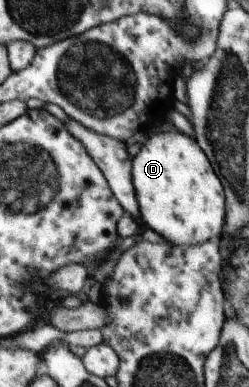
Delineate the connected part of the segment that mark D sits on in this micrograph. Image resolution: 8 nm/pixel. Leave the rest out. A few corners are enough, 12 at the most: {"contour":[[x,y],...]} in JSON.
{"contour":[[196,139],[133,158],[141,226],[172,245],[222,234],[225,188]]}

